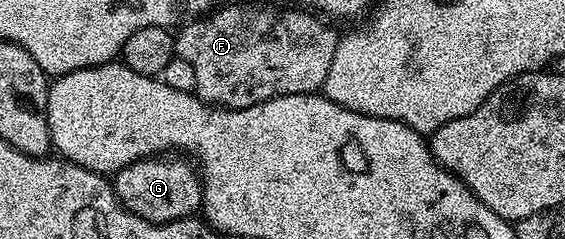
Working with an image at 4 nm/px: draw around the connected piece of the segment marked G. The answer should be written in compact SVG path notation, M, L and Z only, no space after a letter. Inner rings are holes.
M185 156L136 158L111 178L115 196L135 216L148 222L192 218L201 208L201 175Z

